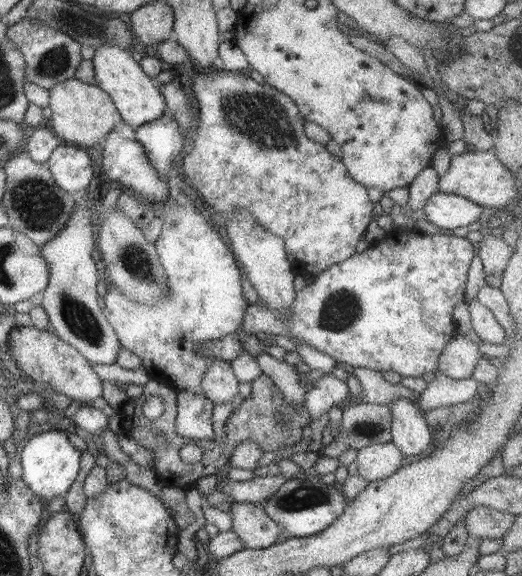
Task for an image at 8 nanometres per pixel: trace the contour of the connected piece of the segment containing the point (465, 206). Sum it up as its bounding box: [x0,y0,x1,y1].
[422,191,482,232]

